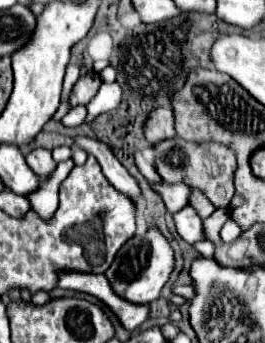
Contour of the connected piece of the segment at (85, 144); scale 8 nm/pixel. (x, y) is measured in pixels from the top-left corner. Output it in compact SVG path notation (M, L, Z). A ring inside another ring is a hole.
M75 136L73 138L73 148L81 148L87 154L93 154L103 170L103 174L107 176L107 180L123 194L131 196L131 200L137 198L139 194L139 186L135 182L135 178L123 168L123 164L115 158L115 154L111 152L111 148L95 138L89 136Z

